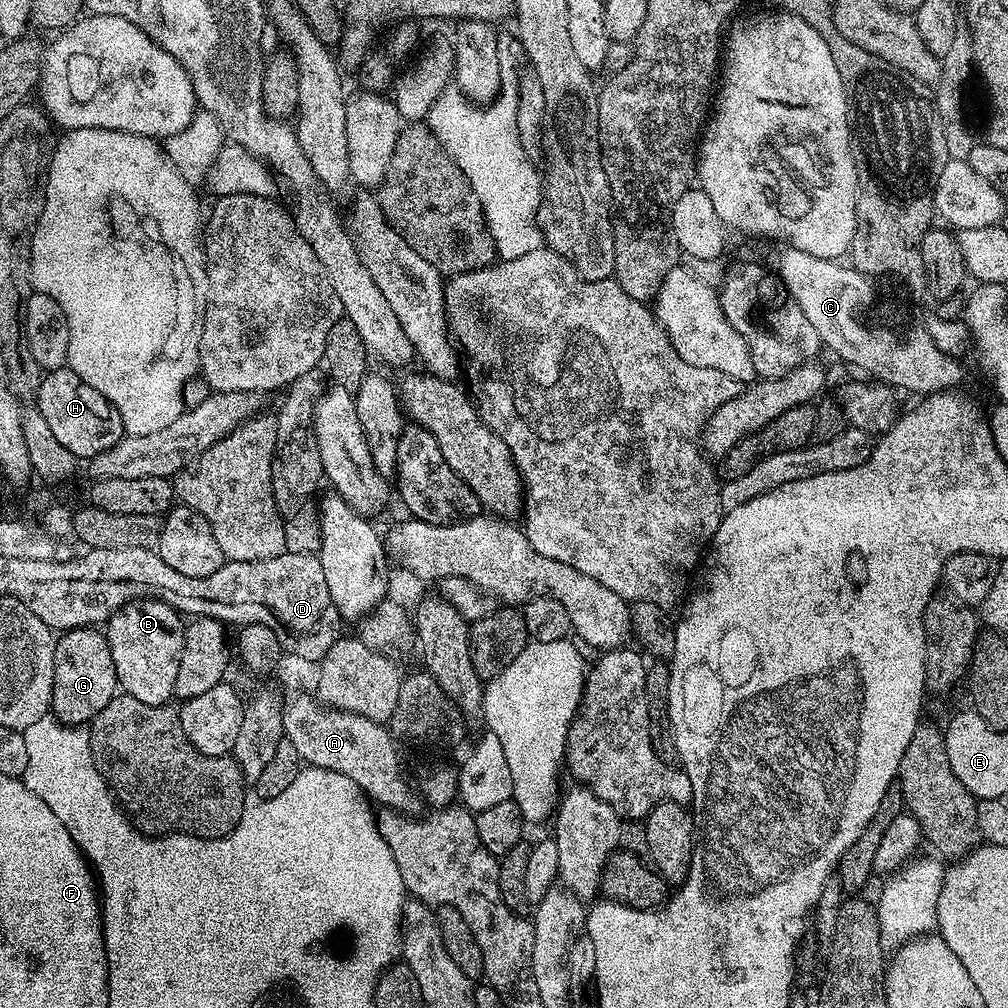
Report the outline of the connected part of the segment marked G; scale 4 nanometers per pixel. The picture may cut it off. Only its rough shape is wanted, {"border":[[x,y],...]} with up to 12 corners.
{"border":[[107,635],[57,637],[51,713],[81,727],[119,684]]}

